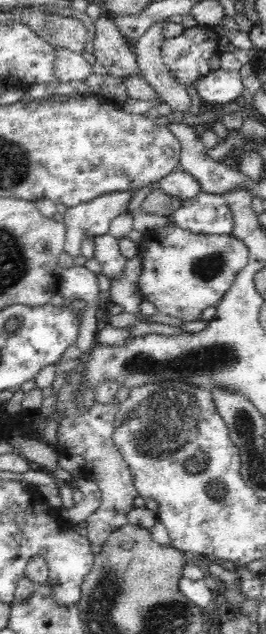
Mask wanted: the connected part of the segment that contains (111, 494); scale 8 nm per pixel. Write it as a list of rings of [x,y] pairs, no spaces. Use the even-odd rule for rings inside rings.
[[[71,384],[63,386],[61,392],[57,394],[57,410],[55,412],[60,418],[56,430],[58,448],[65,455],[83,456],[87,472],[91,472],[91,479],[101,490],[101,505],[86,518],[87,537],[95,546],[103,546],[113,530],[128,523],[127,513],[135,508],[133,500],[139,496],[129,467],[113,442],[114,422],[119,404],[117,398],[113,398],[111,402],[107,403],[99,401],[93,404],[93,408],[89,412],[79,414],[79,404],[75,400],[75,388]]]

